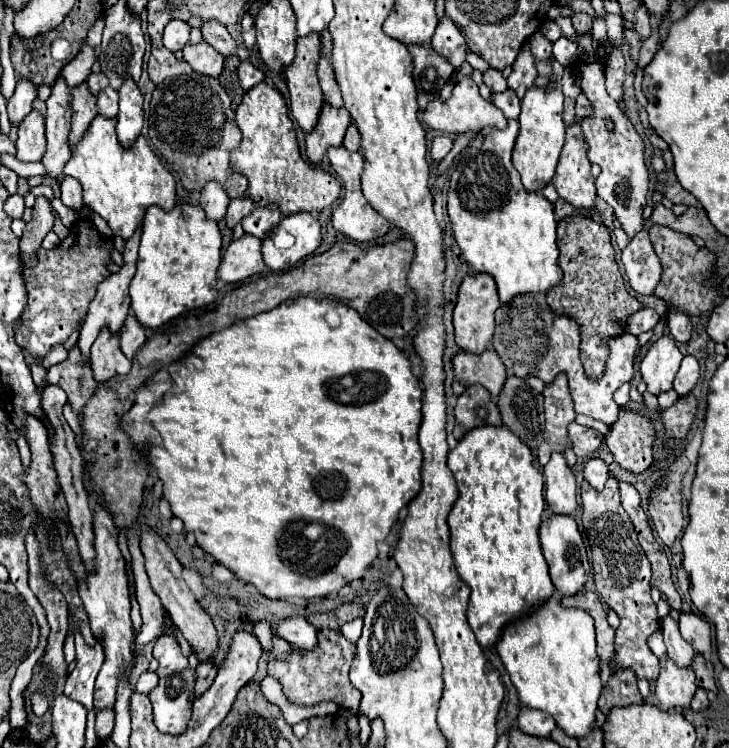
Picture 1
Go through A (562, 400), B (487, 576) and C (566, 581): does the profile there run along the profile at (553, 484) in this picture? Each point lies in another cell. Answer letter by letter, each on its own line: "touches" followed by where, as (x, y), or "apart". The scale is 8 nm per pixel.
A: touches (563, 457)
B: touches (543, 490)
C: touches (561, 513)

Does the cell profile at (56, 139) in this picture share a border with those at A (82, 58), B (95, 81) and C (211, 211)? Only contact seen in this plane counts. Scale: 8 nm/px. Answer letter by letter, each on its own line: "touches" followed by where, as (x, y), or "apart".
A: touches (66, 81)
B: apart
C: apart

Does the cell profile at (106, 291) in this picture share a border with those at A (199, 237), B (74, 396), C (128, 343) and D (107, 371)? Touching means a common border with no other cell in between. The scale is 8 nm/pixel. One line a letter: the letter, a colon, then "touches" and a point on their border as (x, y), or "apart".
A: touches (135, 270)
B: touches (82, 352)
C: touches (123, 322)
D: touches (97, 336)

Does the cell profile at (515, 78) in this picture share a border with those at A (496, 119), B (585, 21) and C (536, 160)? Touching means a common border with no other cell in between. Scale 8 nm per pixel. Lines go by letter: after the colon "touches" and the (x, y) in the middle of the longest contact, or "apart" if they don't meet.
A: apart
B: apart
C: touches (527, 90)

